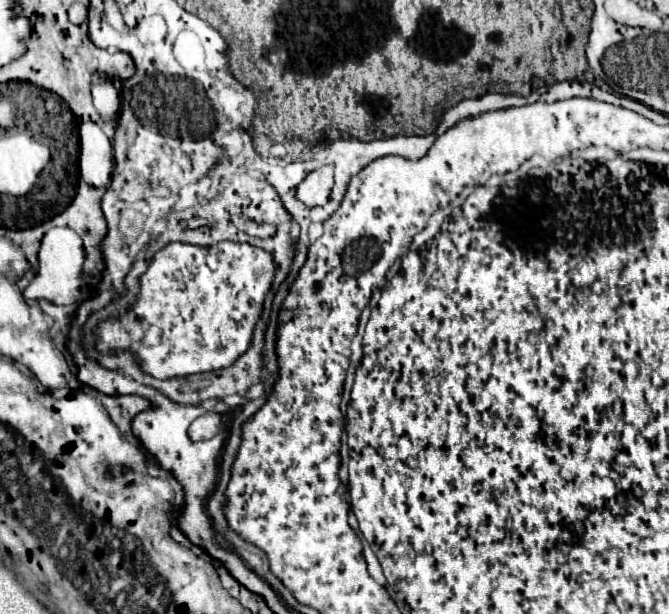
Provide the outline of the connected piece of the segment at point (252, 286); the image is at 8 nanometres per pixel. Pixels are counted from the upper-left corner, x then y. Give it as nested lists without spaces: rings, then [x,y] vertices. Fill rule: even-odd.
[[[222,241],[214,247],[170,243],[154,255],[148,271],[140,277],[140,295],[136,305],[126,311],[122,319],[104,321],[98,325],[98,349],[104,353],[132,351],[138,357],[142,369],[156,379],[186,377],[230,367],[242,353],[248,351],[252,343],[254,327],[262,315],[262,305],[266,293],[272,287],[274,273],[274,257],[268,251],[252,247],[248,243]],[[152,325],[162,329],[162,343],[156,347],[146,347],[142,343],[142,337]]]

